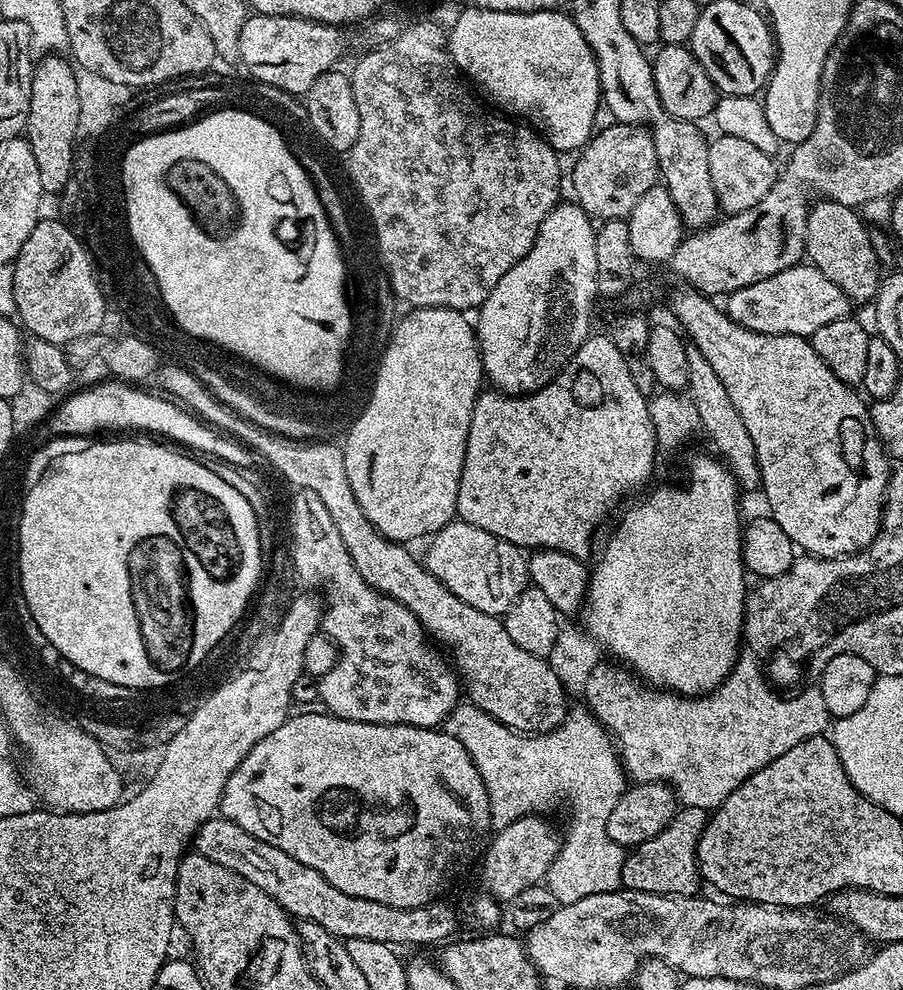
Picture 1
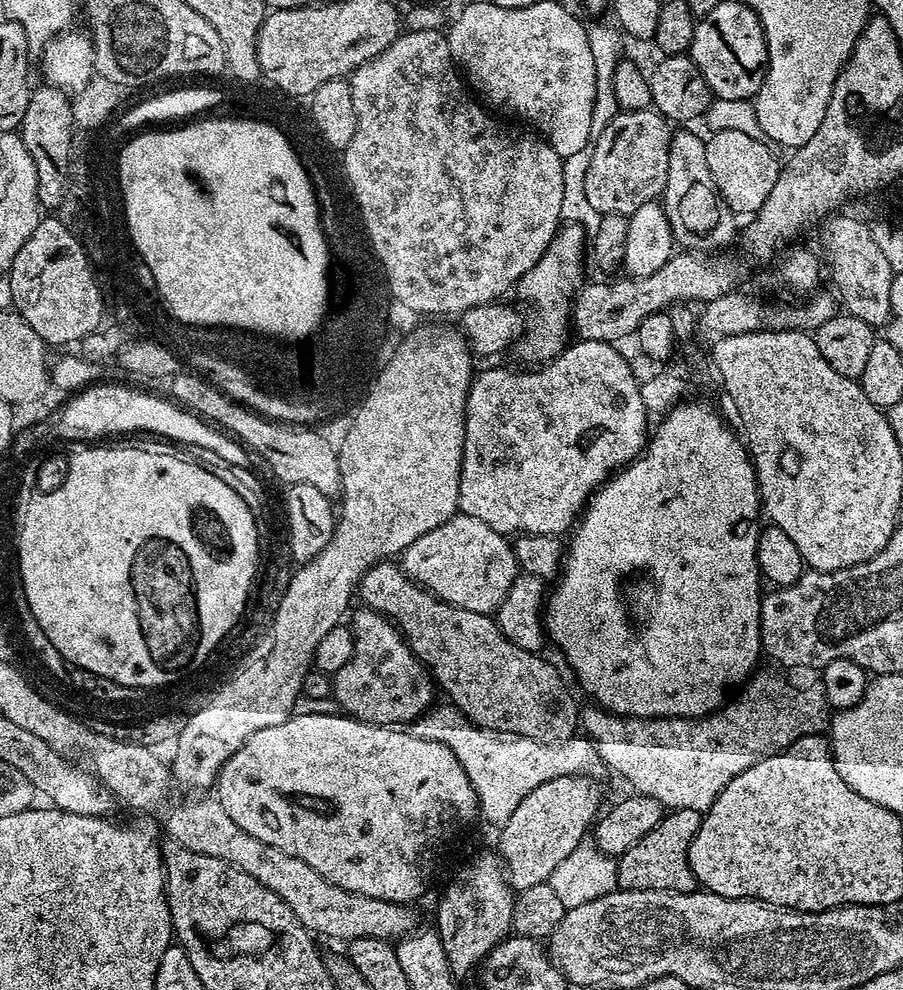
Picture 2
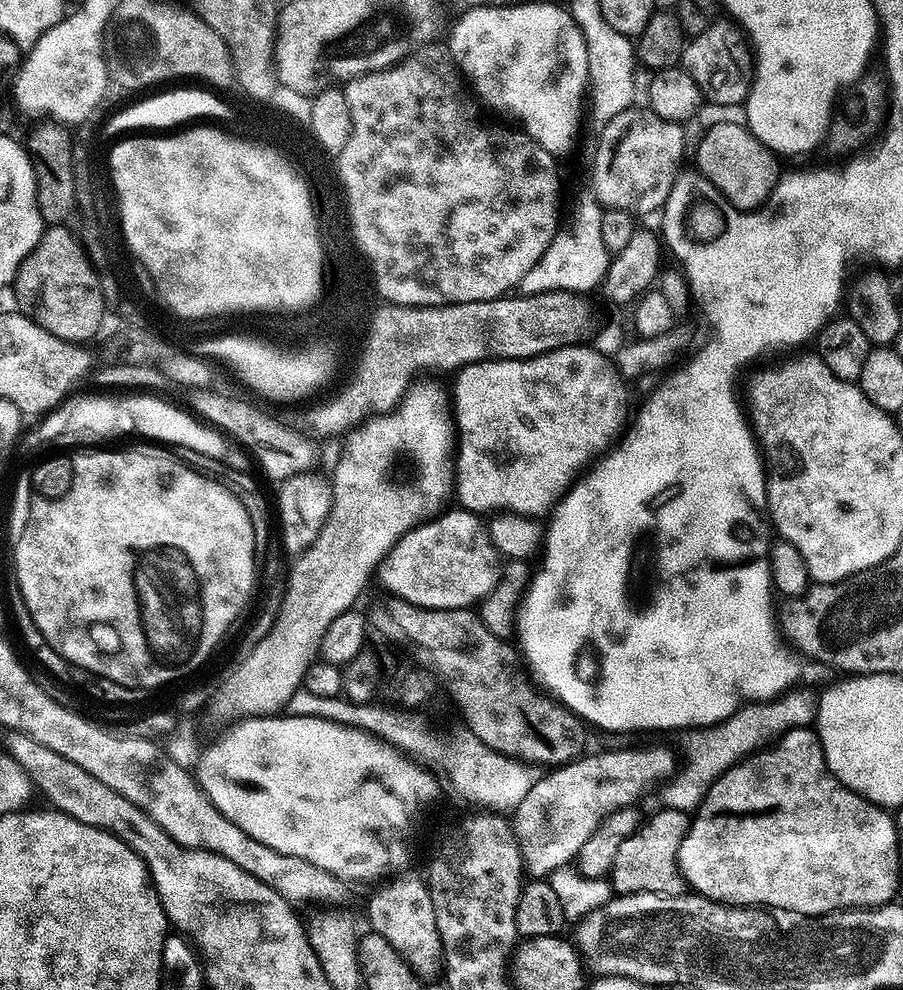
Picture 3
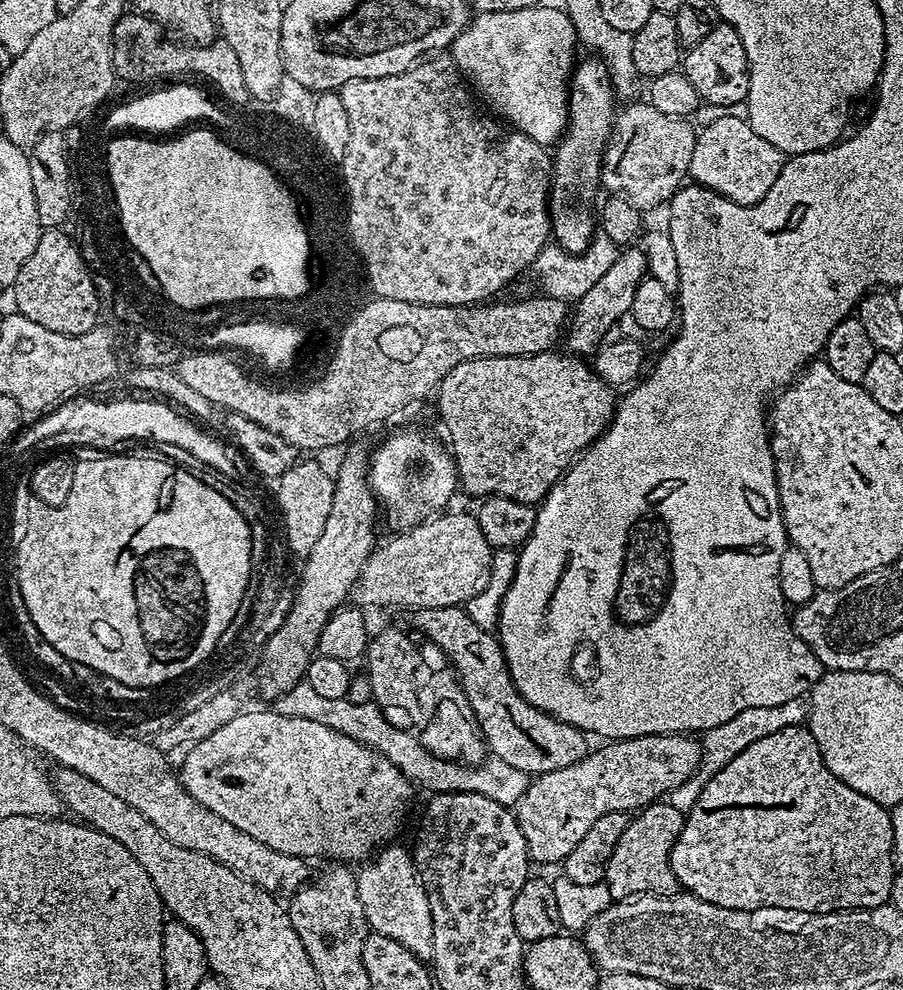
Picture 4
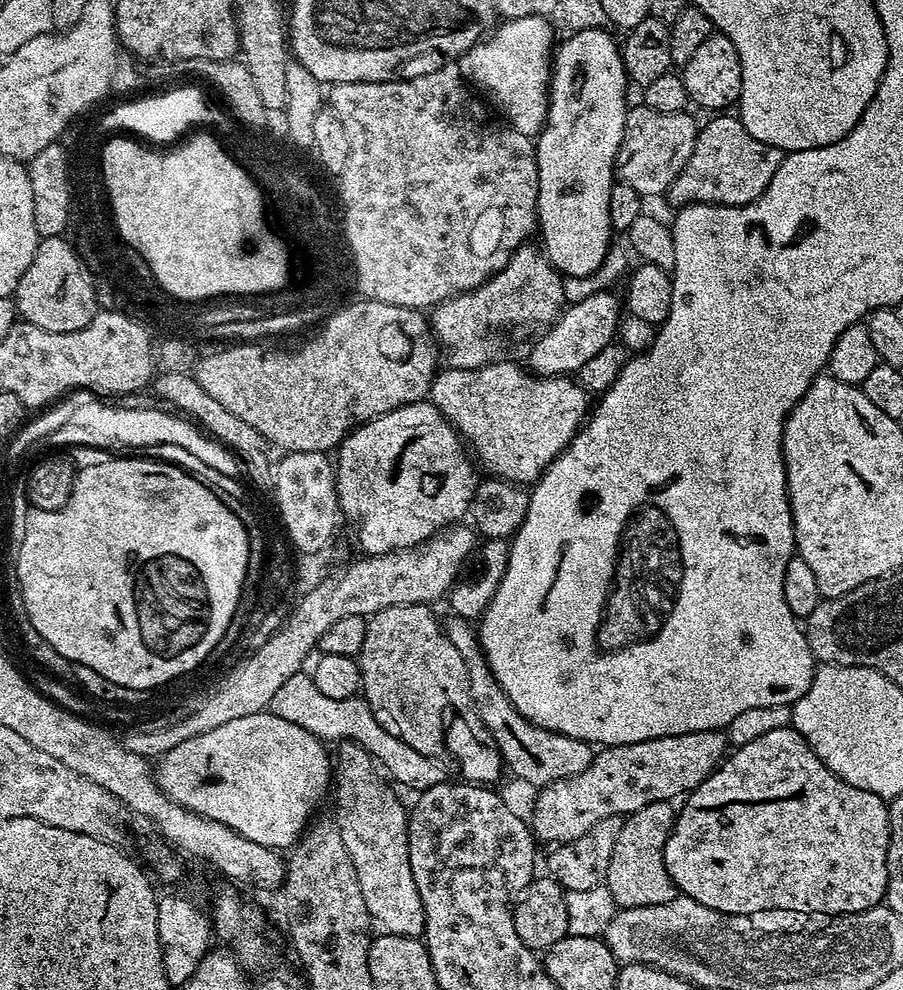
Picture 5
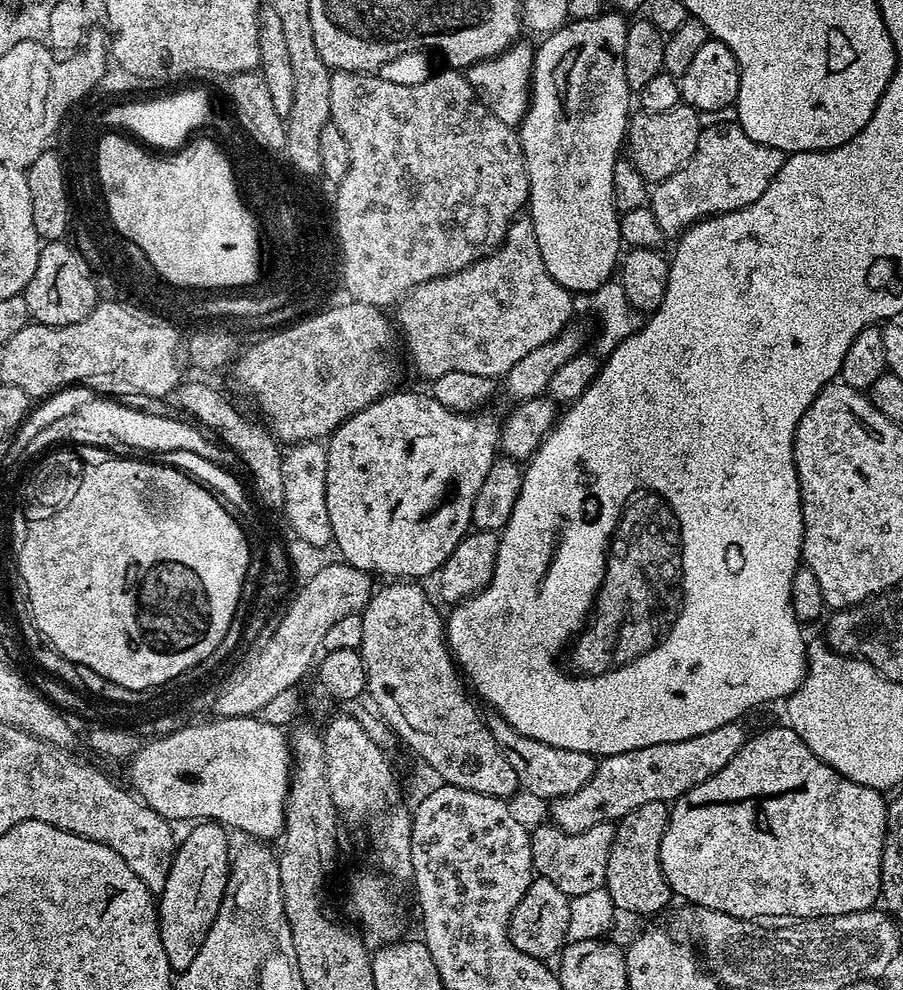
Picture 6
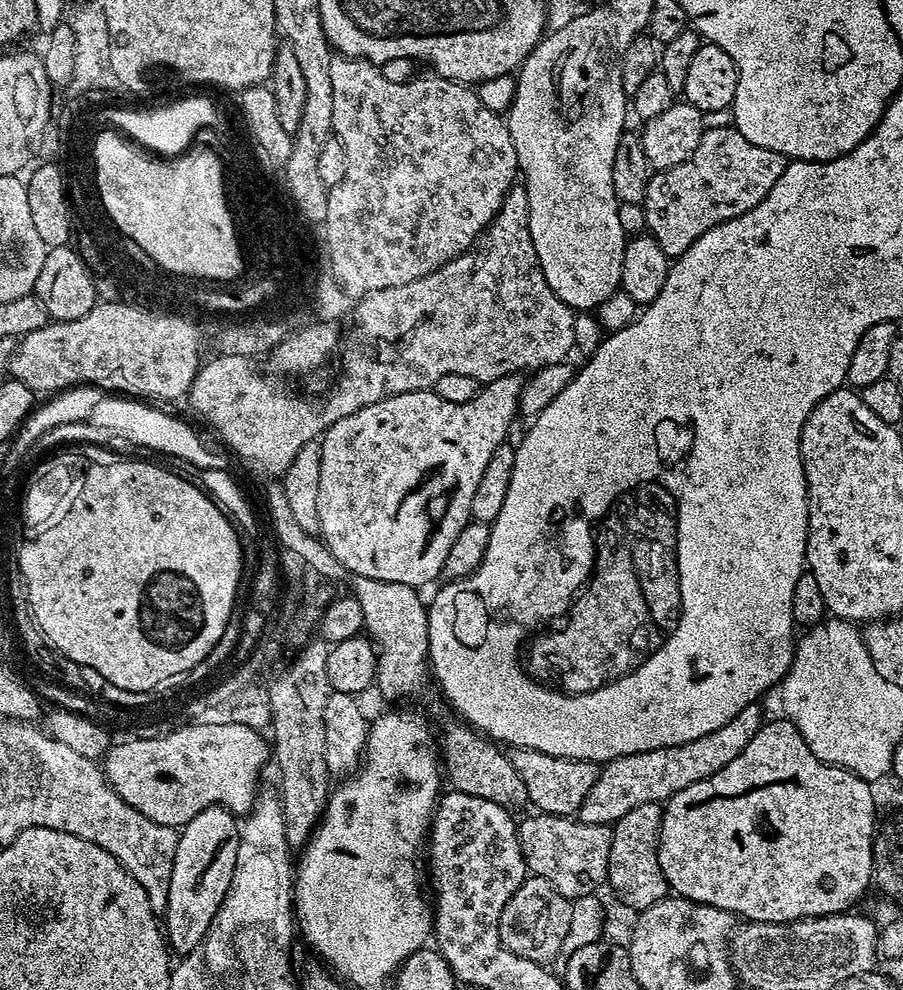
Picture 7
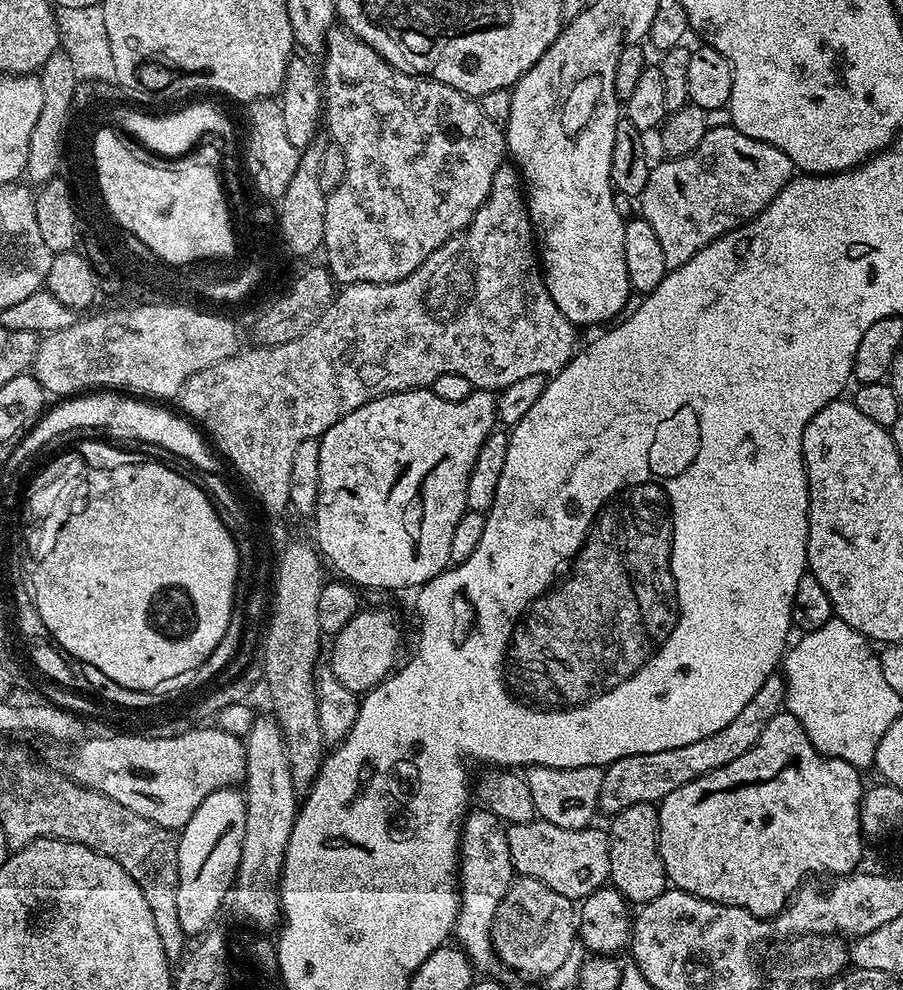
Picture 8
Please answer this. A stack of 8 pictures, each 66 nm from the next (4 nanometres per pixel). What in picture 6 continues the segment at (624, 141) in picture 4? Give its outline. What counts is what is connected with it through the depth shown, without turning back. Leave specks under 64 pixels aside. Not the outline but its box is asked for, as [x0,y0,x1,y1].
[627,102,702,182]

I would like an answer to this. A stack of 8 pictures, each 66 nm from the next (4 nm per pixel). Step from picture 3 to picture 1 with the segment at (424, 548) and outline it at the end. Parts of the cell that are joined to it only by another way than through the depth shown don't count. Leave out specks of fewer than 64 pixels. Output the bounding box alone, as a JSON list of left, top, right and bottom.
[422,519,530,617]

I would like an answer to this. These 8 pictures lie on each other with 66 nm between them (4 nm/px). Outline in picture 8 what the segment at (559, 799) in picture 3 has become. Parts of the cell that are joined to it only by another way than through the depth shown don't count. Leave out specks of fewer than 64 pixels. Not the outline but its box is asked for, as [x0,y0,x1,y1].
[599,674,788,818]

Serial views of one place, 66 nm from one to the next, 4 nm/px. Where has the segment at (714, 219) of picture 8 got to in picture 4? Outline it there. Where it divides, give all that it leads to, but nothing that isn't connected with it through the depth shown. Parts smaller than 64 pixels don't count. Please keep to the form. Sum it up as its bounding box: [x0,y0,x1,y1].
[688,114,786,204]

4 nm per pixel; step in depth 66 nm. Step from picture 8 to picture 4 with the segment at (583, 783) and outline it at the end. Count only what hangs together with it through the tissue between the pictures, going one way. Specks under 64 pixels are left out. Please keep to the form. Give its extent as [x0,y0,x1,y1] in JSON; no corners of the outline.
[411,606,589,777]

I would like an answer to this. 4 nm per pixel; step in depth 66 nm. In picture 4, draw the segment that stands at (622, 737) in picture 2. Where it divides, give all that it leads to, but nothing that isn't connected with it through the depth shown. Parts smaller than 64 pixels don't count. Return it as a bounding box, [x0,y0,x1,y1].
[667,699,806,810]

